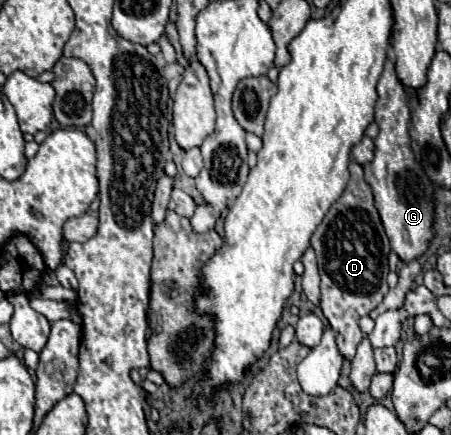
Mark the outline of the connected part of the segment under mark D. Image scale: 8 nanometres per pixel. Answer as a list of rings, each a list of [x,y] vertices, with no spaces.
[[[352,161],[348,171],[350,181],[342,197],[330,207],[324,221],[316,227],[312,235],[312,247],[316,251],[318,269],[322,277],[320,309],[336,333],[336,345],[340,355],[350,361],[356,353],[360,339],[364,337],[364,333],[358,327],[358,319],[376,309],[388,293],[386,275],[390,243],[384,233],[380,215],[374,207],[372,189],[364,181],[362,167],[356,161]]]

